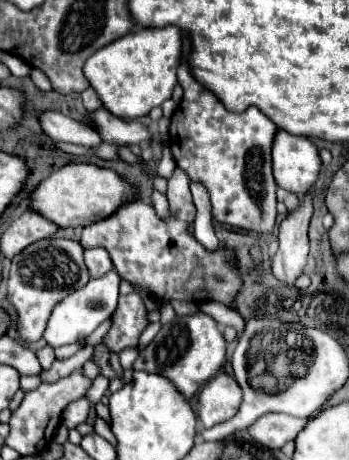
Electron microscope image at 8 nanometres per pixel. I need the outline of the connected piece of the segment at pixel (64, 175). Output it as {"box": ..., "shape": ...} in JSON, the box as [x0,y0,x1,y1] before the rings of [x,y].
{"box":[29,163,133,227],"shape":[[[69,163],[53,171],[29,193],[29,209],[41,213],[59,227],[85,227],[111,215],[123,201],[133,197],[133,187],[115,171],[89,163]]]}

